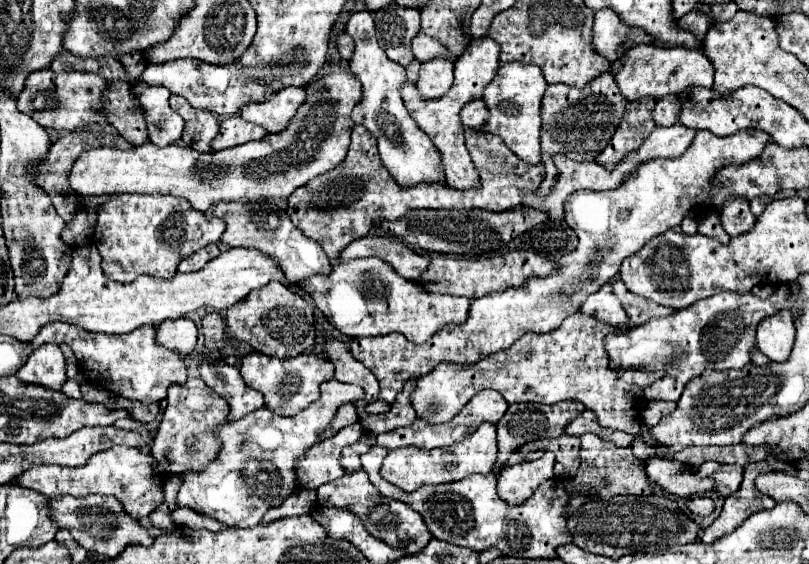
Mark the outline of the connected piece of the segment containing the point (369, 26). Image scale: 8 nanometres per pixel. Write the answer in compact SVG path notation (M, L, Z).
M354 12L346 24L346 32L354 38L356 48L350 58L350 70L362 82L362 100L352 110L352 120L362 124L378 140L378 150L382 164L400 184L400 188L414 188L418 184L446 184L446 176L440 162L440 152L432 144L426 132L422 132L400 96L406 84L406 70L398 62L392 62L376 40L372 12Z

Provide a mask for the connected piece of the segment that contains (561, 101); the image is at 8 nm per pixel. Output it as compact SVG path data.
M612 70L596 76L582 90L568 90L566 84L550 84L541 106L541 161L544 163L546 176L538 190L546 192L548 188L552 188L552 180L556 180L552 152L560 152L572 160L594 160L614 136L626 112L626 104L628 100L620 94Z

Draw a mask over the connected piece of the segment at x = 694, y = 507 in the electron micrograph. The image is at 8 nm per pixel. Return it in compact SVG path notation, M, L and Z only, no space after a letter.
M696 494L696 496L690 498L688 508L690 508L694 514L708 516L708 514L714 510L714 502L712 502L712 498L708 498L708 496L704 496L704 494Z

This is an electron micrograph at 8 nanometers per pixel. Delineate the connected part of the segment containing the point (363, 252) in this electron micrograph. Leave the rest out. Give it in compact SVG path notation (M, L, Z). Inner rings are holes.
M370 234L350 242L340 252L338 260L348 262L352 258L370 258L370 256L376 256L388 262L396 270L396 274L406 280L418 280L420 272L428 268L428 260L430 260L428 256L410 250L400 240L394 240L388 236L370 236Z

